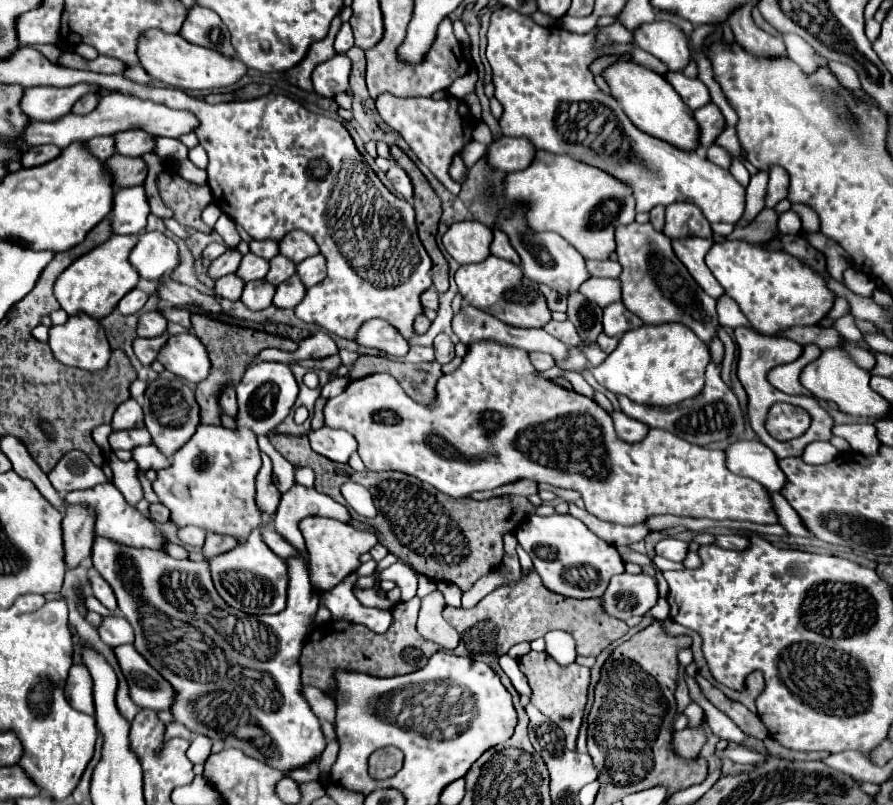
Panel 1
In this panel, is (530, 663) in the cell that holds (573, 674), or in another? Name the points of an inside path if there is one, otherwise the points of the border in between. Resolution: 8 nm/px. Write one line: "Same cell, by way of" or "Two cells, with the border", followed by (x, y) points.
Same cell, by way of (557, 684)

